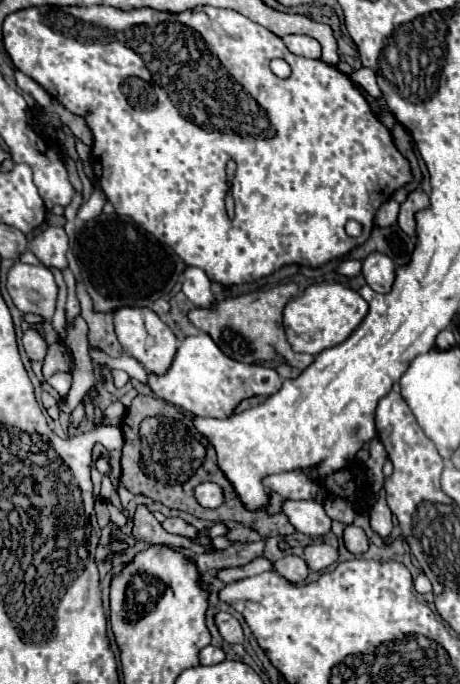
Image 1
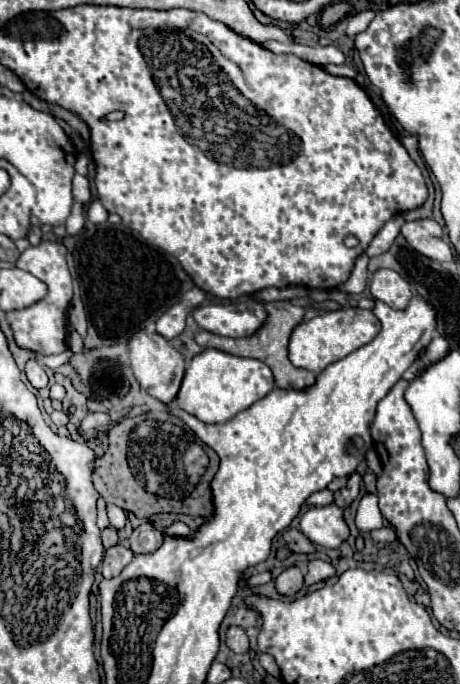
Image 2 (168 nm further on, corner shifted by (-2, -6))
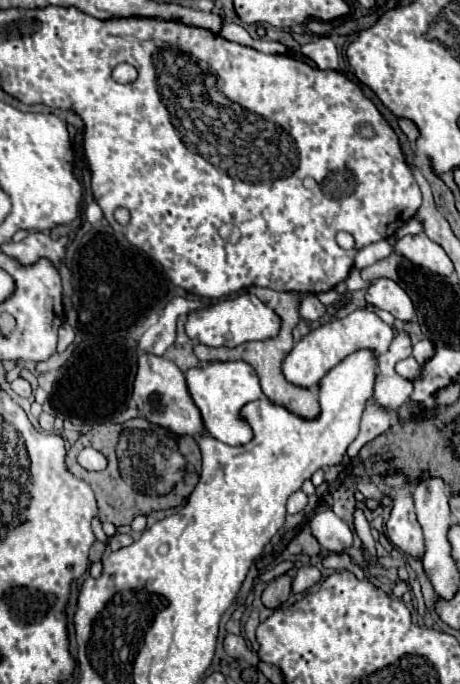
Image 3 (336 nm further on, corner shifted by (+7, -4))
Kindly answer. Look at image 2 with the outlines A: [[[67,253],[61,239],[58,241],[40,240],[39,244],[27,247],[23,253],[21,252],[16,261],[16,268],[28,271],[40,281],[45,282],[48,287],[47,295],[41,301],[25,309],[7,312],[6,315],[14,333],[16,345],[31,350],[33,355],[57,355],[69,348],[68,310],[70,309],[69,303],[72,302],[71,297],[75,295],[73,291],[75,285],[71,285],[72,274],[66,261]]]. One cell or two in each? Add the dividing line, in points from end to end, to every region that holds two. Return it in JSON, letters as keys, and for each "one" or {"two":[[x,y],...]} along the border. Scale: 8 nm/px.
{"A":"one"}

